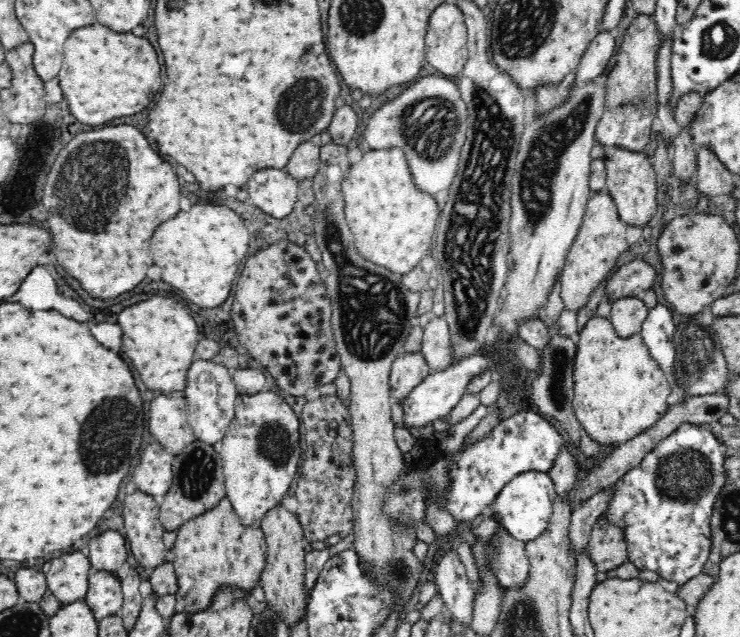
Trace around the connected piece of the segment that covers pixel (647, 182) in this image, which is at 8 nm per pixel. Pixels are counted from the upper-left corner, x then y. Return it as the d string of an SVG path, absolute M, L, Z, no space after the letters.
M605 147L602 157L607 172L606 191L616 203L616 208L622 222L627 225L644 228L654 214L657 201L657 174L652 162L648 161L643 152L632 152L620 147Z

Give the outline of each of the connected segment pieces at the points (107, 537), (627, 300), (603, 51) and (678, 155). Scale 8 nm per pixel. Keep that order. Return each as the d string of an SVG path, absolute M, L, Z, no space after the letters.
M112 529L90 540L90 562L93 570L116 573L128 560L127 541L124 536Z
M622 297L612 302L608 317L618 336L625 339L641 332L648 311L644 301L637 297Z
M599 32L596 38L590 42L589 47L581 57L572 87L581 87L591 78L602 75L606 70L610 58L616 52L616 40L614 40L613 34L614 32Z
M686 128L680 131L673 141L670 159L674 174L683 182L690 180L697 172L697 155L694 152L692 138Z

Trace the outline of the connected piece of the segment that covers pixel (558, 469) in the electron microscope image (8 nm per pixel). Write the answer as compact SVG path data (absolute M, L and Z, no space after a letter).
M562 448L558 452L558 456L554 460L554 466L551 466L547 473L551 476L557 498L562 499L562 501L568 501L578 480L576 478L576 460L571 455L571 452L567 451L567 448Z

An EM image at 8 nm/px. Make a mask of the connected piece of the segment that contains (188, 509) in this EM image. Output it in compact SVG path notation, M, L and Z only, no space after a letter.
M190 442L173 460L170 491L159 500L159 520L166 531L178 531L187 521L215 508L226 497L223 462L211 444Z

